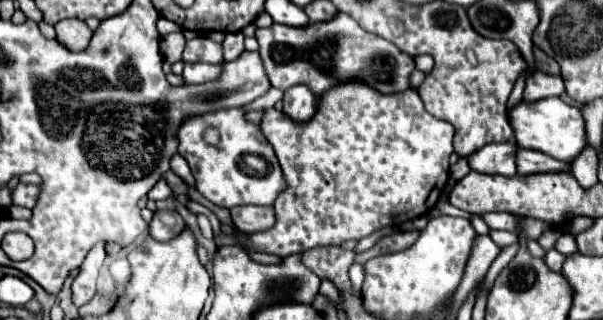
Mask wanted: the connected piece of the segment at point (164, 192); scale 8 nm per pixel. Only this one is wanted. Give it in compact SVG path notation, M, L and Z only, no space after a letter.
M162 178L147 194L148 199L154 201L164 200L172 195L172 191L166 181Z

